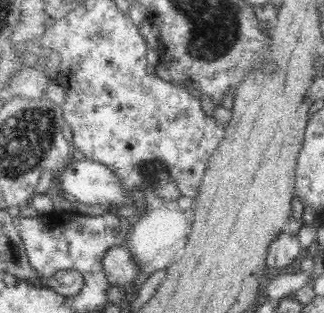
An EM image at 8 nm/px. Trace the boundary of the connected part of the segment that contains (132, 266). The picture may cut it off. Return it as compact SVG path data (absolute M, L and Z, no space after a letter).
M110 247L102 259L102 269L111 285L126 288L138 279L140 266L126 247Z

